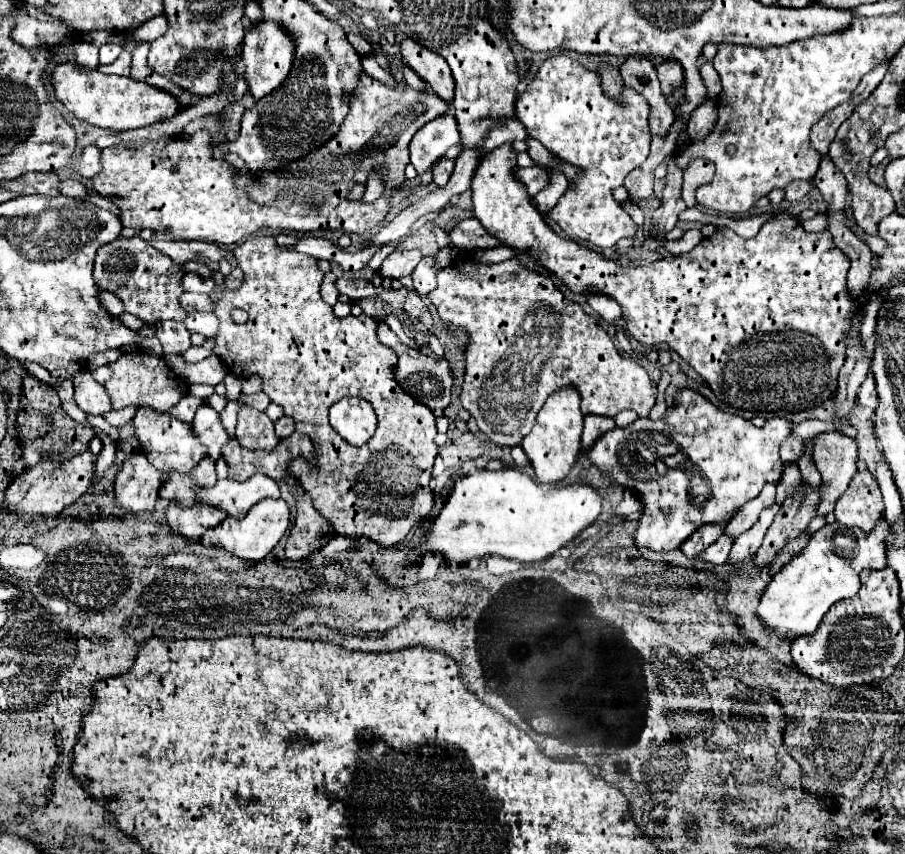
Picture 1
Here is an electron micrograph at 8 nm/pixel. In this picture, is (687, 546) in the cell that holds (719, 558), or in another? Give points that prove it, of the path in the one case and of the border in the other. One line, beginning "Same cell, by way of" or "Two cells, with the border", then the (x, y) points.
Two cells, with the border (700, 557), (700, 555), (711, 544), (713, 544), (713, 542), (717, 541), (717, 538), (719, 538), (719, 536), (722, 536), (725, 533)

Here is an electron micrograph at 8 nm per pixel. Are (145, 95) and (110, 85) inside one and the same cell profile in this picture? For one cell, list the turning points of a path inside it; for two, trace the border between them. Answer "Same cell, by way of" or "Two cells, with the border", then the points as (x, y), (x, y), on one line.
Same cell, by way of (145, 98), (121, 99)

